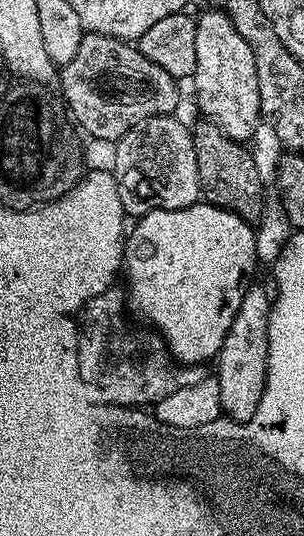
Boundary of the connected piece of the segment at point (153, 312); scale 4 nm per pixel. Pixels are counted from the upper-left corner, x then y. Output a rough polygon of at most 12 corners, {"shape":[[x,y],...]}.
{"shape":[[152,209],[128,304],[182,366],[213,361],[259,267],[251,221]]}

